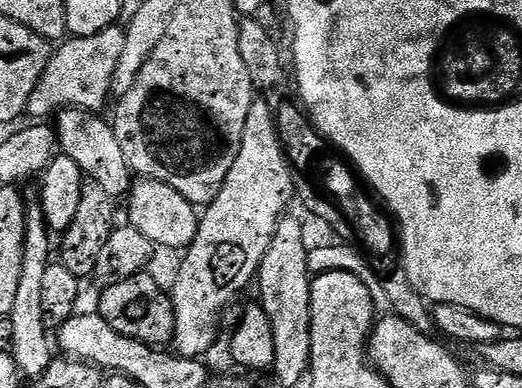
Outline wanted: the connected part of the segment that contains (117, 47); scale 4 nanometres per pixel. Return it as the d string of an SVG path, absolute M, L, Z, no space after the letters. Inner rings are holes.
M119 25L98 32L98 36L69 37L61 41L53 49L38 84L34 84L34 92L30 92L27 117L48 120L61 110L103 111L108 98L113 97L112 81L122 57L122 48L126 48L126 36Z

